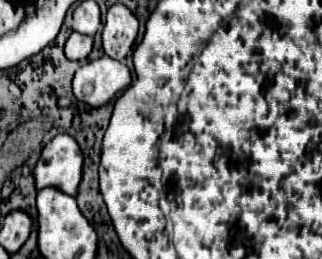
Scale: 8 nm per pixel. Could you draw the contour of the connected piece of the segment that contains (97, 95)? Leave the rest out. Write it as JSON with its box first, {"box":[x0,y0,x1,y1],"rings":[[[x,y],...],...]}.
{"box":[72,54,132,106],"rings":[[[104,54],[98,60],[92,60],[76,70],[72,88],[78,100],[90,106],[104,106],[118,92],[126,90],[130,82],[132,74],[128,66]]]}

